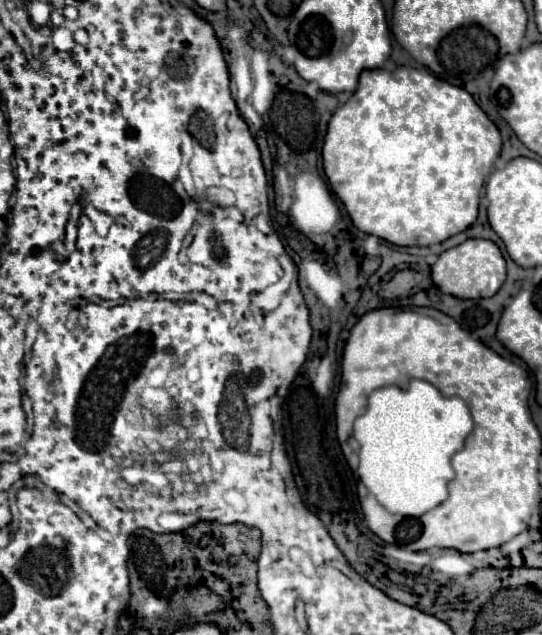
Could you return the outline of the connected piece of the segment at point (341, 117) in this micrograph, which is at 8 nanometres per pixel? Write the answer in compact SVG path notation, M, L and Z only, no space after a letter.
M399 66L393 72L389 70L363 70L359 76L359 86L355 90L355 94L349 98L349 102L345 102L343 106L339 106L333 116L331 116L331 132L327 128L327 136L325 136L325 146L323 146L323 168L325 174L329 178L331 190L335 192L335 196L345 204L345 210L349 212L353 224L365 232L365 234L375 234L395 246L433 246L433 244L441 244L447 238L467 230L475 220L477 220L477 212L479 212L479 192L487 180L487 176L493 170L493 162L501 152L501 134L499 128L487 118L487 114L475 104L473 96L457 86L451 86L449 82L433 76L429 70L425 68L413 68L413 66Z

